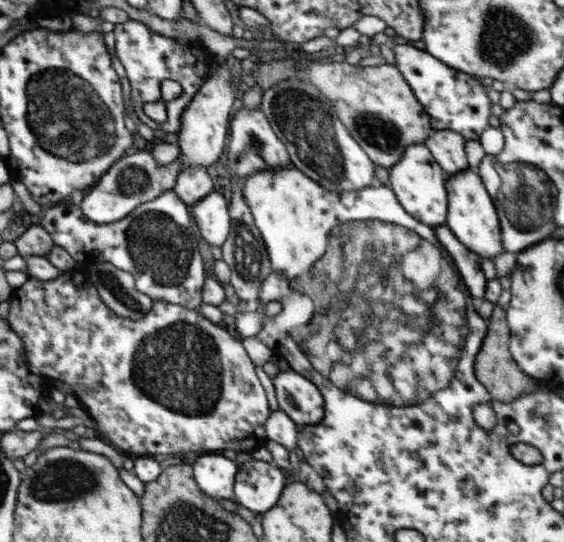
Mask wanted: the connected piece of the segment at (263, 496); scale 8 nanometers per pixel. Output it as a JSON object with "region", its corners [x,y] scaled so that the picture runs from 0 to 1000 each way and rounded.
{"region":[[[434,841],[422,858],[415,923],[461,952],[489,932],[504,899],[502,865]]]}

